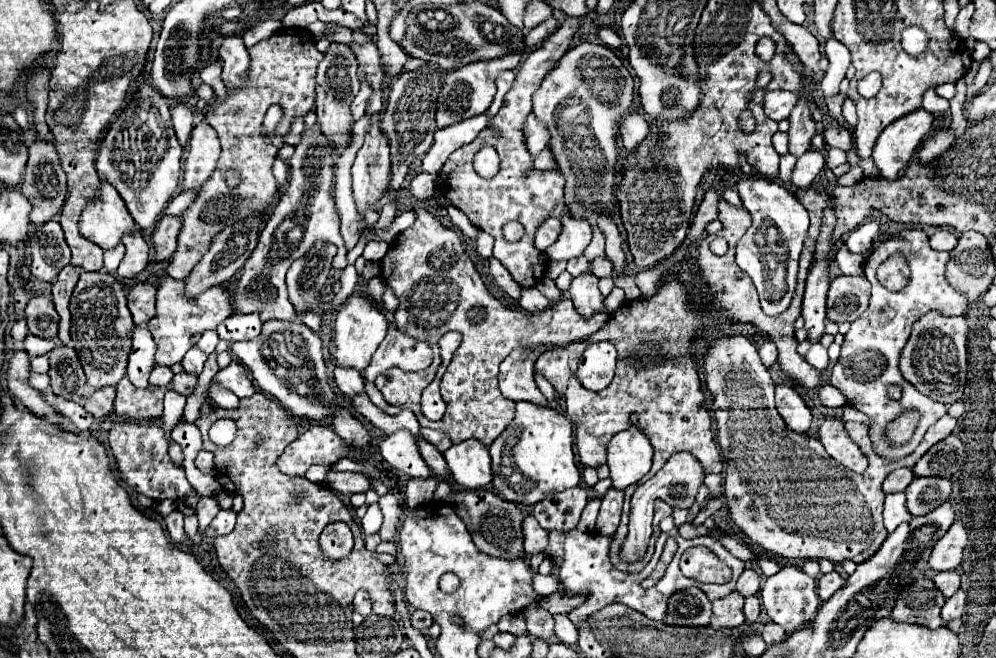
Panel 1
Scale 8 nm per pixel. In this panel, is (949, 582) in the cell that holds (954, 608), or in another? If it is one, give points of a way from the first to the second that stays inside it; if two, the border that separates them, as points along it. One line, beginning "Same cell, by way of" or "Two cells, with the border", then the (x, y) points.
Two cells, with the border (947, 599), (951, 598), (961, 587)

